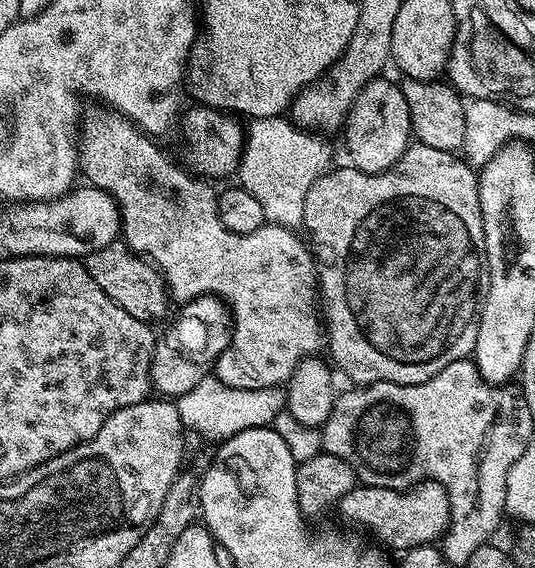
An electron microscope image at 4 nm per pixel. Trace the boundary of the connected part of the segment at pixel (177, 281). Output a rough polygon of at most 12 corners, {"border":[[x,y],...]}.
{"border":[[112,109],[77,165],[178,304],[231,316],[216,378],[281,387],[323,347],[296,230],[231,233],[218,192]]}

